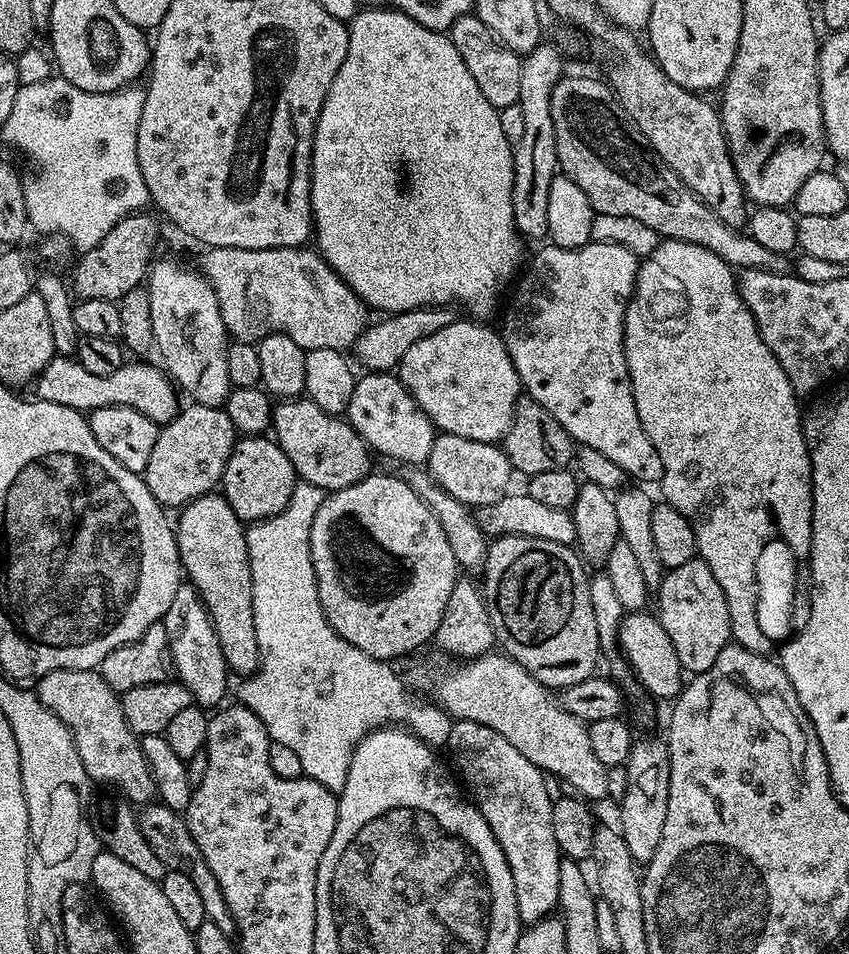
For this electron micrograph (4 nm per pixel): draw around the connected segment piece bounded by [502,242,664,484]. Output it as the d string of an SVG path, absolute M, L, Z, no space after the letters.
M589 242L584 245L582 245L581 248L560 248L557 246L557 244L549 243L547 245L548 248L544 248L541 250L540 253L537 254L536 257L533 258L532 261L529 259L527 261L528 264L528 273L525 274L524 277L521 275L519 277L518 283L515 285L516 288L516 297L512 300L512 305L508 308L508 317L505 318L504 324L508 329L503 329L502 332L502 339L504 342L504 345L506 346L506 350L510 354L510 358L514 362L514 370L518 374L518 378L520 379L523 391L527 393L529 396L533 396L539 404L544 407L544 409L550 413L551 416L554 417L555 420L558 421L560 425L562 425L563 428L568 432L569 436L572 437L573 441L577 445L586 447L586 448L593 448L594 450L598 450L602 454L606 454L606 458L610 458L610 462L614 462L615 464L620 467L622 471L624 471L625 477L631 478L632 476L634 481L636 482L642 482L638 480L645 480L646 483L652 484L655 482L663 481L664 479L664 471L662 470L662 458L658 458L658 450L654 450L654 446L650 442L650 438L646 434L646 430L642 430L642 422L638 418L638 410L634 406L634 394L632 393L632 383L630 382L630 378L628 377L628 363L626 362L626 358L624 357L624 315L626 314L626 310L628 309L628 302L632 299L632 293L636 290L636 271L640 268L640 260L634 255L633 252L630 250L626 250L626 246L618 246L617 244L598 244L595 242Z

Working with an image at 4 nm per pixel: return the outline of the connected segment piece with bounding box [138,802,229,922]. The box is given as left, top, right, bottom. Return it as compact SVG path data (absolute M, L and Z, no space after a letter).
M149 802L143 805L139 809L138 819L142 834L146 834L146 842L150 842L154 854L162 858L165 869L173 872L190 870L194 887L198 890L198 895L202 897L202 906L206 906L207 919L217 922L227 921L229 914L226 898L222 894L222 888L218 886L218 880L214 878L214 872L210 870L210 866L206 866L206 858L202 858L202 850L198 850L198 842L194 842L190 834L187 819L181 813L170 810L170 806L159 802Z

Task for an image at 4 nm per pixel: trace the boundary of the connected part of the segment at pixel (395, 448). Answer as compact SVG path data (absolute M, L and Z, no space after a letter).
M368 372L357 379L346 419L373 453L381 452L407 466L423 465L438 435L431 418L408 393L399 375L392 372Z

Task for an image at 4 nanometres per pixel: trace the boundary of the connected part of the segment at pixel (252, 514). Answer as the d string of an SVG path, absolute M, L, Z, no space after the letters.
M264 434L245 435L237 439L236 449L232 451L226 462L222 495L240 521L269 520L271 516L277 516L288 505L297 483L296 468L275 439Z

